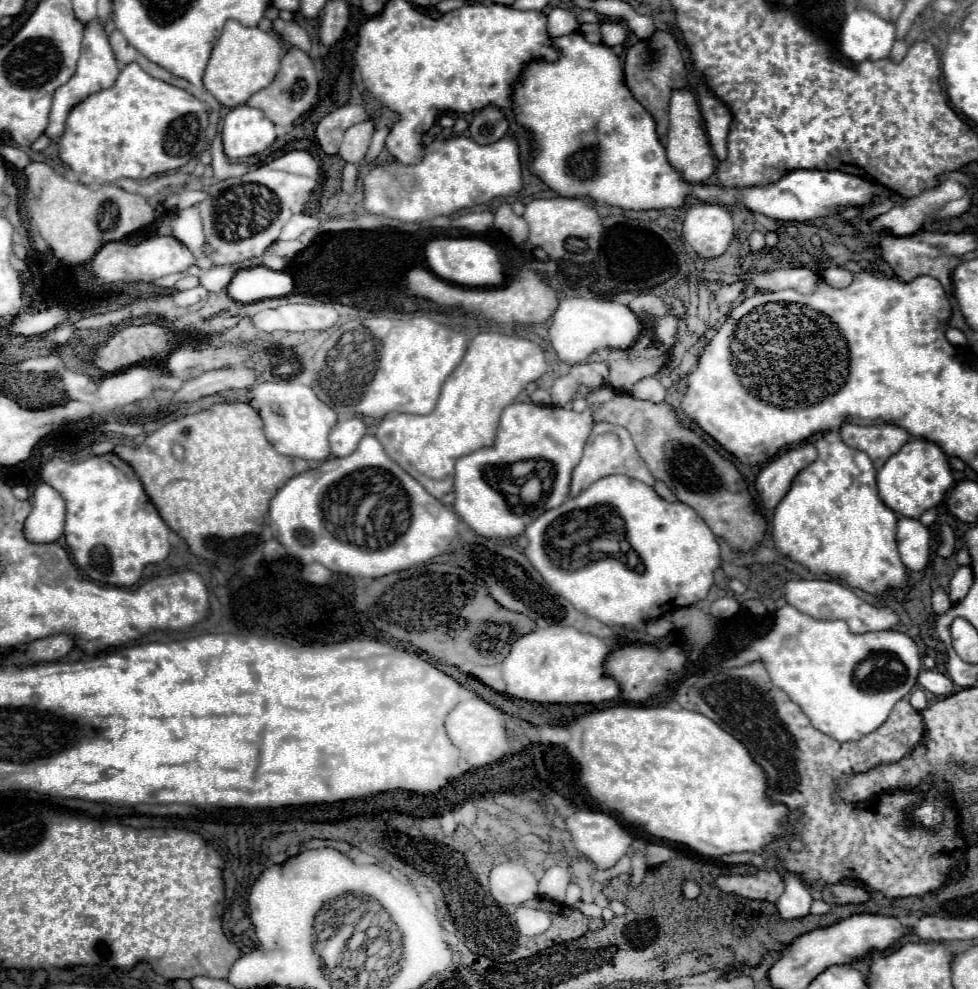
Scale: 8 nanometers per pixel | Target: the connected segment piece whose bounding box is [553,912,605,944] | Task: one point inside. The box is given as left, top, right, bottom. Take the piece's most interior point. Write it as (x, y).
(574, 925)

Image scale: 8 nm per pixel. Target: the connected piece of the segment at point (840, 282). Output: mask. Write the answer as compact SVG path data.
M833 266L833 268L823 270L823 278L827 284L831 284L835 288L843 288L843 286L849 286L853 282L853 274L841 266Z

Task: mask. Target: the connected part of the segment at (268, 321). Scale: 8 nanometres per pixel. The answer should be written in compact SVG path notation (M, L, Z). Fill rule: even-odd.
M285 304L273 310L263 310L253 316L253 326L263 332L307 332L329 330L337 324L339 314L331 304Z

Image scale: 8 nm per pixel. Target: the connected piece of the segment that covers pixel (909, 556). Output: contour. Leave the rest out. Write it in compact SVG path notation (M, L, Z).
M899 518L897 522L897 550L901 562L909 570L923 570L929 564L931 534L915 518Z

